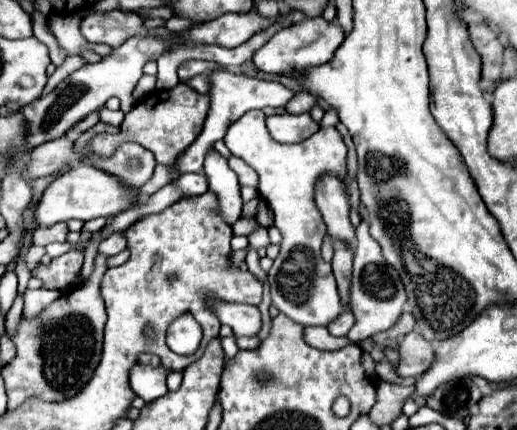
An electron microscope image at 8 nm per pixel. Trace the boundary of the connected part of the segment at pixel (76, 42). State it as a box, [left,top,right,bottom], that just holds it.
[49,16,111,56]

